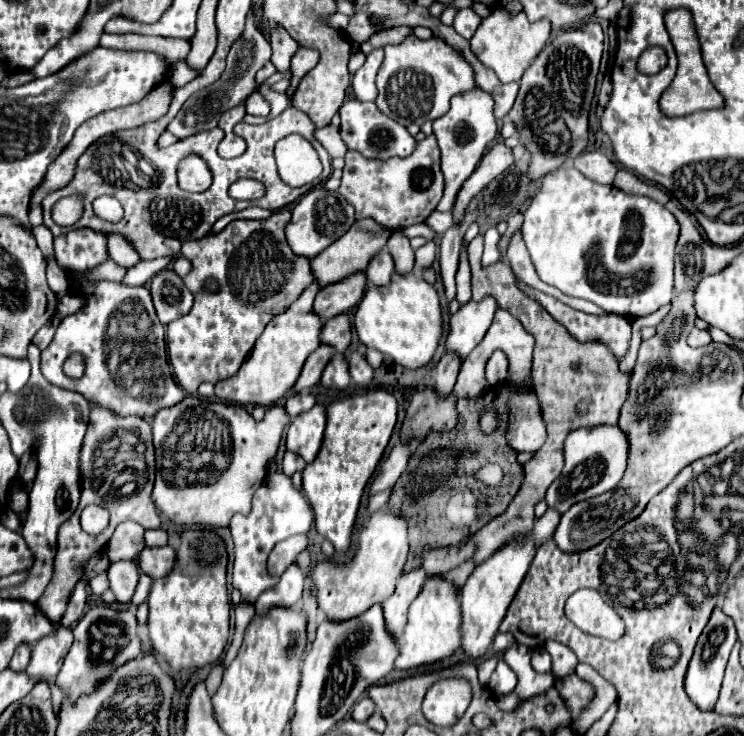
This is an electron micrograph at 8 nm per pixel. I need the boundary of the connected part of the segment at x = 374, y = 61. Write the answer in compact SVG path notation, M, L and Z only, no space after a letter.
M372 50L366 56L364 66L352 76L352 88L354 88L356 100L360 100L360 102L374 102L376 100L378 90L376 90L374 78L382 66L382 60L384 60L384 50Z

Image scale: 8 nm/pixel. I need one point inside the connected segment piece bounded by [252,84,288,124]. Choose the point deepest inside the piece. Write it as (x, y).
(278, 102)

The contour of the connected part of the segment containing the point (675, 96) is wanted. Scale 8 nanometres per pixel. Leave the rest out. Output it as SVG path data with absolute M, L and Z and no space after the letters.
M674 10L668 12L666 16L666 28L668 34L672 38L672 44L676 48L678 54L678 72L676 78L672 80L672 84L664 90L662 98L660 98L660 110L666 116L686 116L686 114L694 114L700 110L712 110L712 108L722 108L724 106L724 98L722 94L712 86L702 56L700 56L700 46L692 28L692 16L684 10Z

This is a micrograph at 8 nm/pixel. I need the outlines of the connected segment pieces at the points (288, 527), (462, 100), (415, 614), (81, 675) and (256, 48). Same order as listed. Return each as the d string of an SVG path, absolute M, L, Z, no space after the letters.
M282 472L268 474L264 484L254 494L252 512L248 516L234 516L230 524L234 538L234 586L240 588L246 600L254 602L260 592L272 588L278 580L266 572L266 558L270 550L294 534L306 534L312 522L312 508L304 494L292 486L292 480Z
M480 88L452 96L450 110L434 122L434 134L436 134L438 146L442 150L442 172L444 172L444 178L446 178L444 198L440 200L438 210L452 210L464 180L468 180L470 174L476 170L488 142L494 140L494 136L498 134L498 126L496 126L496 120L494 120L494 100L492 100L492 96L482 92Z
M426 576L422 592L410 604L408 624L400 636L400 656L396 668L408 670L422 664L432 664L448 658L462 640L462 610L460 610L460 588L444 576Z
M98 602L74 626L74 644L64 660L62 670L56 676L56 682L72 700L76 700L82 692L92 692L96 680L102 680L104 676L108 676L108 672L112 672L112 668L118 668L120 664L124 664L124 660L130 660L140 652L142 644L138 636L138 620L134 610L120 610L110 604Z
M254 8L248 12L246 16L246 28L242 32L242 36L236 40L236 68L234 68L234 76L222 76L218 82L194 92L196 96L190 96L186 100L186 104L182 106L182 110L178 112L178 116L170 122L170 126L166 128L168 132L172 132L178 140L186 138L190 134L196 132L204 132L204 130L212 130L218 126L220 116L224 114L224 110L237 106L244 102L254 90L260 90L260 86L256 88L254 84L254 74L266 64L270 62L272 50L270 50L270 42L264 36L264 32L258 26L258 20L254 16Z

